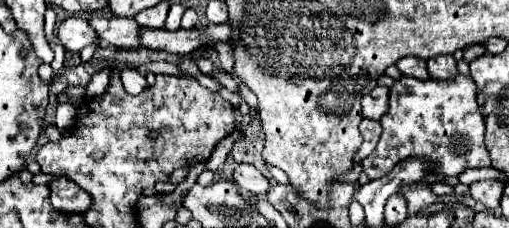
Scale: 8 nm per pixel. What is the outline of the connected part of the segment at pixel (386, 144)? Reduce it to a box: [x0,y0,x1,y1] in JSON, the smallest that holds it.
[362,75,492,179]

